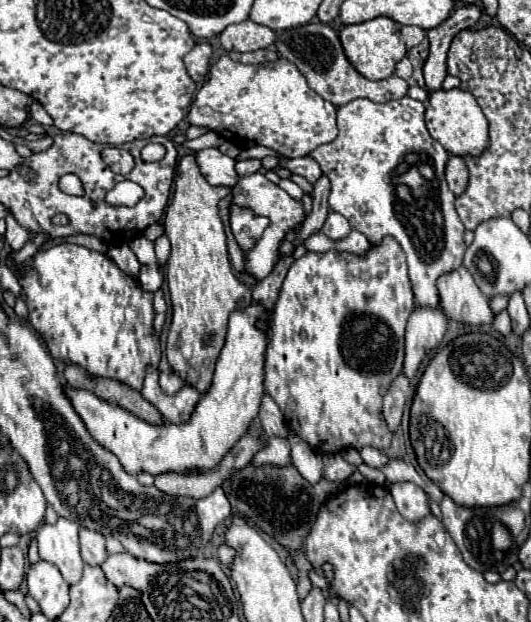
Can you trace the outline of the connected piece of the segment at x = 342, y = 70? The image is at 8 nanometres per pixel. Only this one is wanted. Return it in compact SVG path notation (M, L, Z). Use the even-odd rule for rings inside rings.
M309 23L309 25L301 25L301 27L293 27L287 31L281 31L277 35L277 51L281 57L289 59L291 63L295 63L295 67L305 75L309 87L319 93L323 99L327 99L329 103L333 103L335 107L347 105L353 99L365 97L371 99L375 103L387 103L391 99L401 99L407 95L407 79L411 75L411 65L407 61L407 57L397 65L397 73L391 75L389 79L383 81L369 81L363 75L359 75L351 63L347 61L341 41L337 37L337 33L323 23ZM399 75L399 77L397 77ZM405 79L405 81L403 81Z

